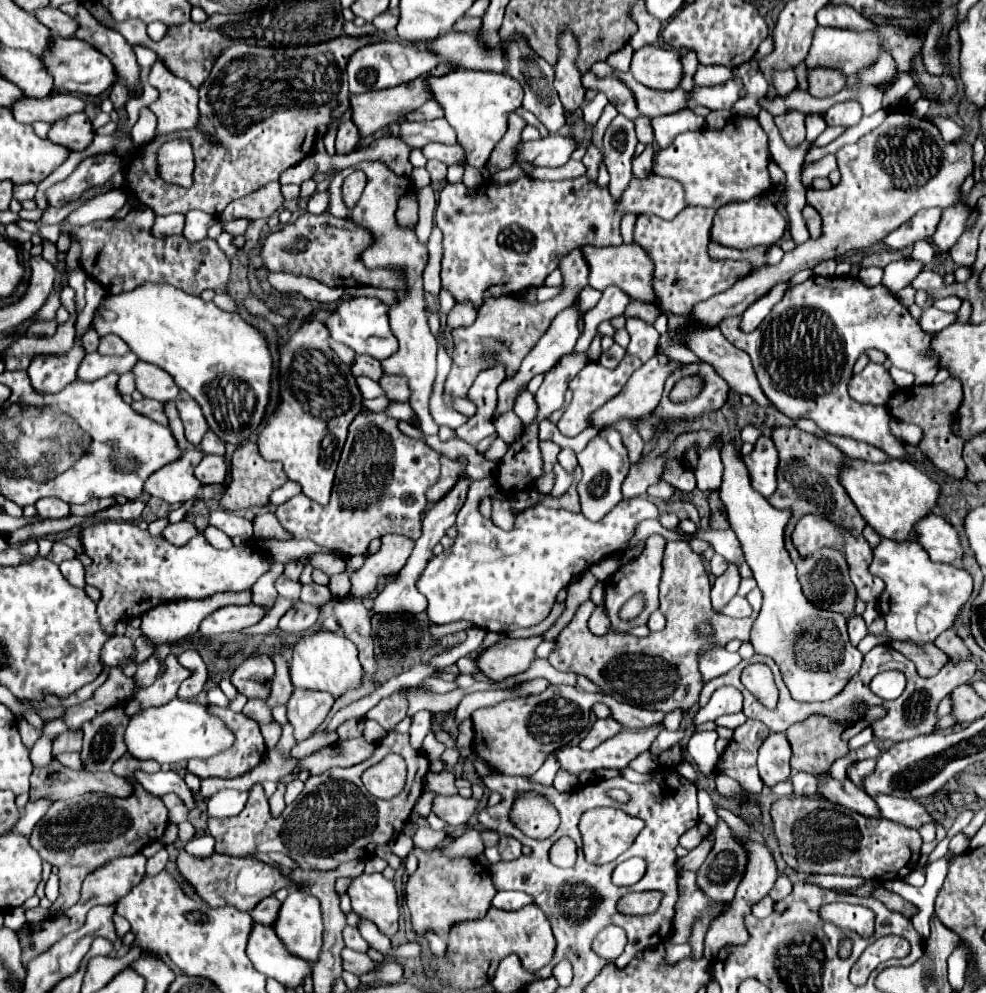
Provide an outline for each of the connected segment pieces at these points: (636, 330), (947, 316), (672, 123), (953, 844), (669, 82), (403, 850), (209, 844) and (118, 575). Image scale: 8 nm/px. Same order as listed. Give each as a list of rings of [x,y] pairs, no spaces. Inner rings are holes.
[[[627,318],[625,324],[631,342],[626,348],[627,354],[633,354],[637,358],[641,358],[643,362],[647,362],[651,356],[657,354],[657,340],[659,340],[659,332],[647,324],[641,318]]]
[[[929,306],[923,310],[921,318],[919,318],[919,324],[927,330],[927,332],[941,332],[943,328],[947,328],[949,324],[957,322],[957,314],[951,314],[951,312],[943,312],[943,310],[937,310],[935,306]]]
[[[683,108],[679,112],[673,112],[667,116],[657,116],[651,120],[659,148],[667,148],[677,134],[687,132],[687,130],[699,130],[699,128],[703,128],[703,124],[705,124],[705,118],[697,116],[689,108]]]
[[[962,833],[957,834],[949,843],[949,851],[954,854],[966,852],[967,850],[969,850],[969,840],[967,840],[967,836]]]
[[[643,46],[633,54],[631,74],[647,88],[675,90],[681,78],[679,52],[655,46]]]
[[[401,832],[401,834],[395,836],[395,840],[391,840],[389,848],[391,848],[397,856],[409,856],[409,852],[413,850],[413,840]]]
[[[199,836],[199,838],[193,838],[185,850],[191,854],[191,856],[197,856],[197,858],[205,858],[205,856],[211,856],[213,854],[213,846],[215,846],[215,840],[211,836]]]
[[[99,522],[83,530],[83,546],[85,554],[93,560],[93,564],[87,568],[87,584],[99,588],[101,600],[97,604],[97,614],[101,620],[101,626],[105,632],[113,634],[115,624],[119,620],[127,620],[133,616],[143,616],[143,612],[181,598],[207,598],[215,592],[243,592],[249,590],[259,576],[267,574],[273,566],[273,558],[253,550],[249,546],[239,546],[239,548],[229,548],[229,550],[215,550],[211,548],[203,534],[197,534],[191,538],[185,546],[173,546],[161,536],[149,536],[147,530],[141,530],[139,526],[131,522]]]

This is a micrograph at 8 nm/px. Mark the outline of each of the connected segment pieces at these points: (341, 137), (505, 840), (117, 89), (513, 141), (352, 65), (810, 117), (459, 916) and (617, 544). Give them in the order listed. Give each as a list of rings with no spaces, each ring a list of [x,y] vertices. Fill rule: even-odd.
[[[345,120],[339,124],[337,130],[337,154],[347,154],[353,150],[353,146],[361,140],[359,130],[355,128],[353,120]]]
[[[501,836],[499,838],[499,854],[501,854],[501,860],[507,862],[507,860],[515,860],[521,856],[521,842],[511,838],[511,836]]]
[[[117,80],[113,86],[111,86],[111,102],[115,104],[115,108],[119,108],[121,104],[125,104],[125,100],[129,100],[129,92],[125,88],[125,84],[121,80]]]
[[[519,114],[509,116],[509,128],[505,136],[495,144],[489,162],[499,166],[499,168],[509,168],[515,162],[515,148],[519,148],[521,142],[521,132],[527,126],[527,122]]]
[[[367,42],[363,48],[359,48],[351,60],[347,62],[347,74],[349,74],[349,92],[351,94],[361,94],[361,92],[371,92],[371,90],[381,90],[381,88],[391,88],[401,82],[411,82],[423,72],[429,72],[439,64],[439,56],[431,52],[427,46],[403,46],[399,42]]]
[[[807,114],[805,116],[805,126],[807,126],[807,140],[809,142],[813,142],[827,128],[823,114]]]
[[[445,838],[437,846],[437,850],[433,850],[429,856],[423,854],[421,848],[413,850],[415,856],[419,858],[419,868],[407,882],[405,900],[411,910],[413,930],[419,936],[423,936],[427,928],[431,928],[443,940],[447,940],[447,932],[453,922],[483,918],[491,908],[491,898],[497,894],[497,890],[491,886],[489,870],[485,870],[479,862],[473,862],[467,858],[449,860],[439,852],[439,848],[447,842],[451,842],[451,838]]]
[[[493,478],[471,482],[465,506],[457,514],[457,538],[453,548],[427,562],[427,568],[417,580],[419,592],[427,598],[427,616],[433,624],[449,624],[455,620],[467,620],[489,632],[507,632],[511,628],[529,628],[545,620],[555,604],[555,596],[573,578],[581,576],[591,564],[623,550],[635,534],[635,528],[643,520],[658,520],[663,527],[684,536],[707,540],[717,554],[723,554],[727,562],[739,562],[743,578],[751,578],[753,572],[745,564],[741,544],[733,530],[713,532],[697,531],[689,534],[679,529],[680,519],[674,513],[659,515],[659,510],[647,498],[625,498],[599,522],[589,522],[583,514],[567,510],[551,510],[541,504],[531,506],[517,514],[515,528],[505,532],[491,520],[483,518],[477,510],[479,500],[487,494],[487,486],[493,486]]]

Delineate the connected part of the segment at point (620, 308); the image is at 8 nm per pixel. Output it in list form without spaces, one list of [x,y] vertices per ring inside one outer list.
[[[607,288],[601,296],[601,300],[597,302],[595,308],[587,310],[585,312],[585,330],[583,330],[583,336],[580,336],[575,347],[574,352],[585,352],[595,336],[595,330],[597,326],[603,322],[603,320],[611,320],[615,316],[623,316],[625,312],[625,306],[631,302],[631,298],[619,290],[619,288]]]

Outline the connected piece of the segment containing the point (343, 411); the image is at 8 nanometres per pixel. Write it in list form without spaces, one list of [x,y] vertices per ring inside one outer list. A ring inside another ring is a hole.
[[[313,320],[303,324],[293,336],[289,336],[287,342],[279,346],[279,386],[281,402],[259,432],[259,452],[265,460],[279,460],[289,480],[301,484],[305,496],[317,500],[319,504],[327,504],[335,468],[347,438],[347,428],[351,420],[355,420],[355,416],[363,412],[363,396],[359,392],[351,368],[345,362],[341,362],[341,358],[337,358],[337,354],[331,350],[329,332],[321,322]]]

